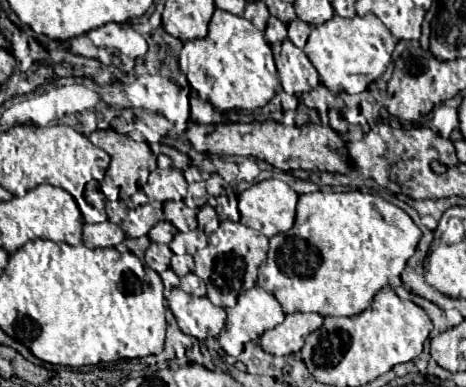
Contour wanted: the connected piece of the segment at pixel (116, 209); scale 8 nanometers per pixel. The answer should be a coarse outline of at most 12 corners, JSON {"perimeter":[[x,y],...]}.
{"perimeter":[[121,199],[107,200],[105,208],[109,220],[120,224],[128,214]]}

